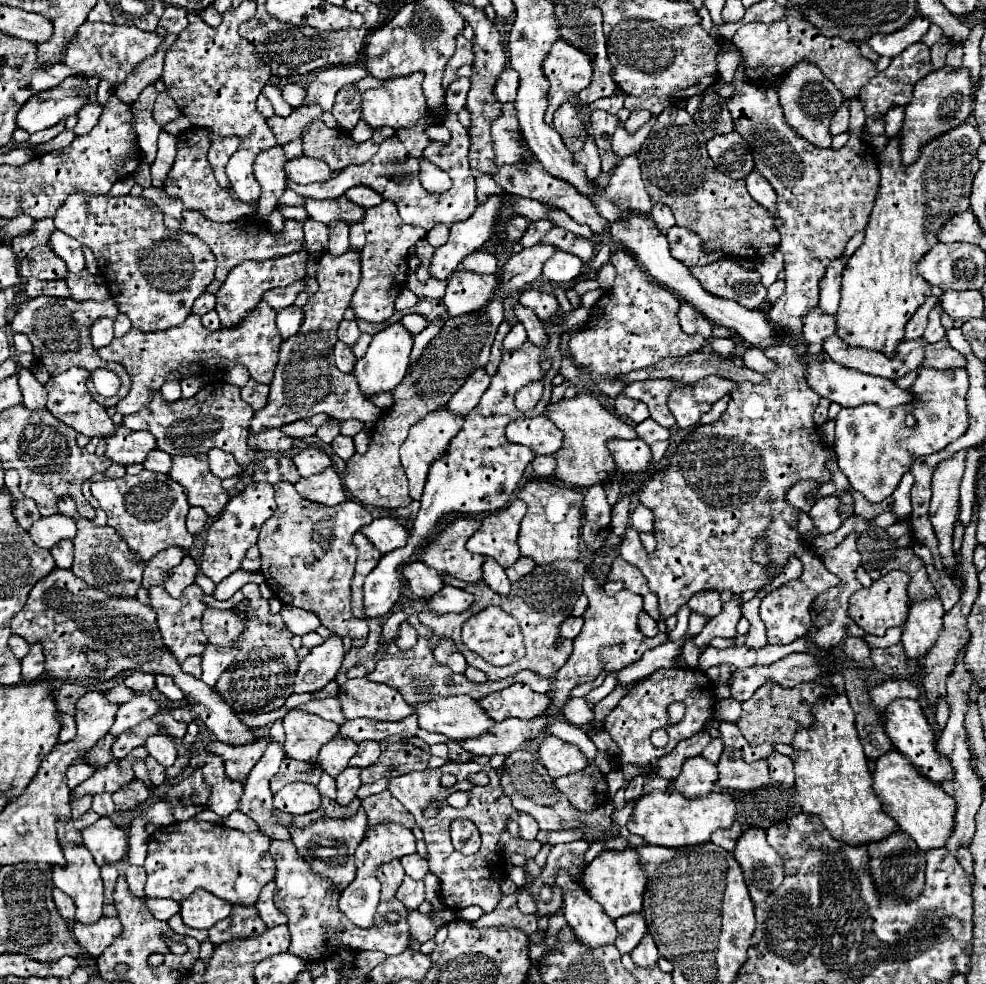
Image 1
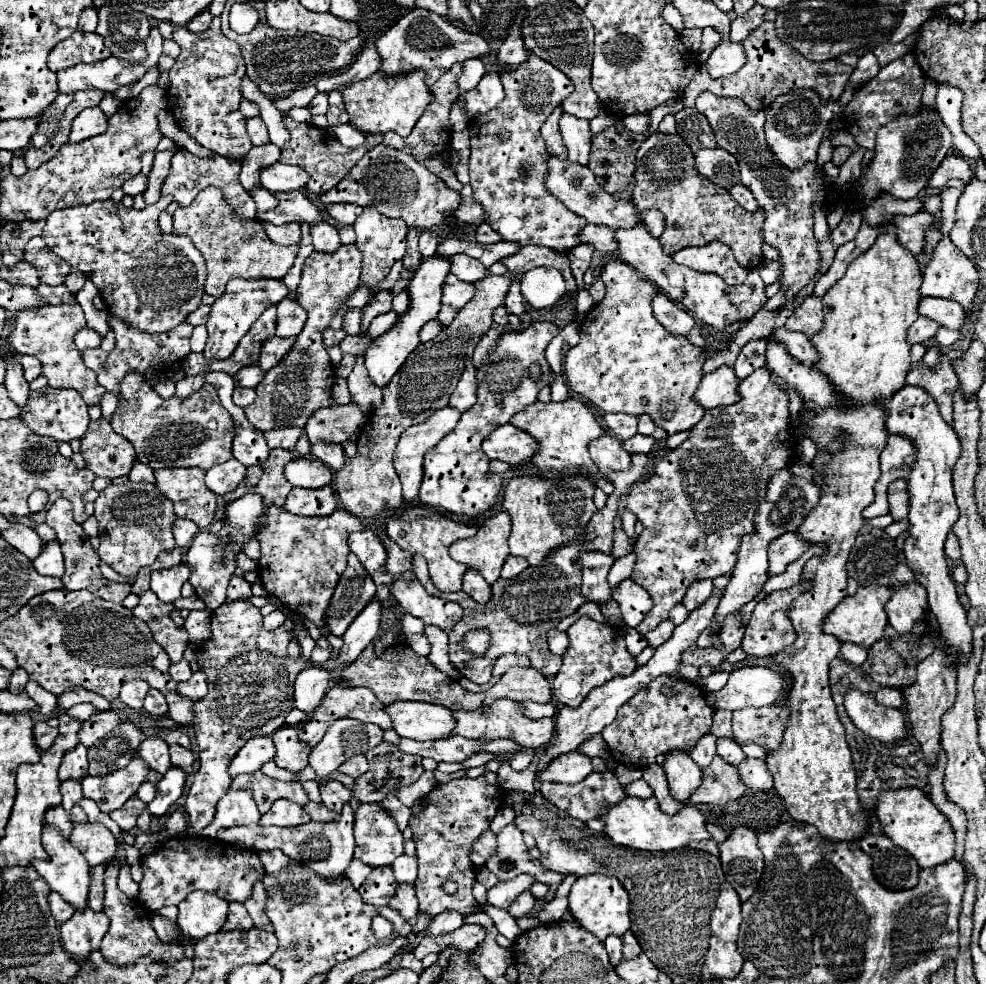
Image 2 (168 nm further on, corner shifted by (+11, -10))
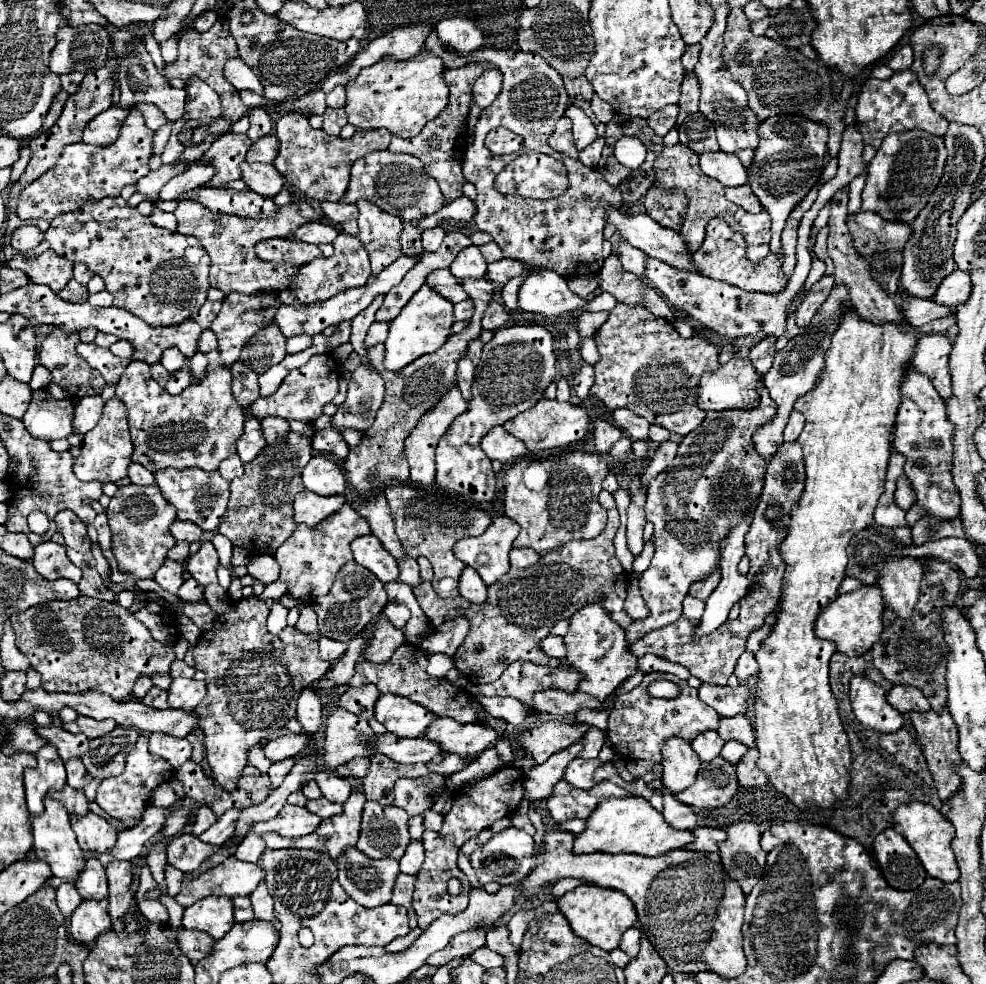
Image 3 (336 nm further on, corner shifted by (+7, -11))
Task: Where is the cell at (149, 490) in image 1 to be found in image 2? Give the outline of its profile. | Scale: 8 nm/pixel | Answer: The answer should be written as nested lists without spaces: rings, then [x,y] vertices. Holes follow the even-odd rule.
[[[127,482],[121,486],[109,486],[99,492],[95,502],[95,518],[99,522],[99,558],[107,562],[115,572],[135,578],[139,568],[155,562],[157,554],[175,548],[171,526],[175,522],[173,504],[157,490],[155,484]]]

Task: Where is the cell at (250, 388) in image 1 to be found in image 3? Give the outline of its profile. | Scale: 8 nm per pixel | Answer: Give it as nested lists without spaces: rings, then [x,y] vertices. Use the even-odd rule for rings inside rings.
[[[241,361],[233,363],[231,367],[233,373],[233,395],[237,403],[247,409],[257,397],[259,397],[259,383],[257,383],[257,373],[253,373],[247,365]]]

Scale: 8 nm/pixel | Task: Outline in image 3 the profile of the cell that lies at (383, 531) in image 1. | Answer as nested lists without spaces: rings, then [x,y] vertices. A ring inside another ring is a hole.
[[[375,535],[357,537],[351,543],[351,551],[353,551],[353,559],[363,567],[367,567],[371,573],[375,573],[381,583],[391,583],[397,579],[399,575],[397,561],[393,559],[393,555],[385,551],[385,547]]]

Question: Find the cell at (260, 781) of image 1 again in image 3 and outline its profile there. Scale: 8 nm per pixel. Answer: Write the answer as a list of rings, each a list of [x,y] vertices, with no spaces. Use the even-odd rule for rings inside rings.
[[[227,809],[225,815],[221,815],[207,831],[203,831],[199,835],[199,839],[205,841],[205,843],[211,843],[211,845],[225,843],[235,833],[239,815],[241,815],[241,809]]]

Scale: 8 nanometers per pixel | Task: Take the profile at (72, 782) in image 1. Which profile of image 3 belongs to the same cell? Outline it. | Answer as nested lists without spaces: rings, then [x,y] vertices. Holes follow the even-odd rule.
[[[35,725],[35,727],[41,737],[45,737],[51,745],[57,747],[63,761],[81,759],[83,753],[89,749],[89,739],[85,735],[73,735],[65,729],[59,729],[57,725],[49,725],[49,727]]]

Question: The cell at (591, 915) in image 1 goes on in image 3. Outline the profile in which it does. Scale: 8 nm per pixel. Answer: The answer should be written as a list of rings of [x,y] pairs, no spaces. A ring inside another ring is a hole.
[[[507,827],[501,833],[495,833],[481,849],[477,849],[471,855],[471,865],[477,871],[479,881],[485,885],[489,881],[495,881],[499,885],[513,885],[525,879],[529,871],[535,867],[535,851],[533,851],[533,837],[529,837],[525,831],[517,827]]]

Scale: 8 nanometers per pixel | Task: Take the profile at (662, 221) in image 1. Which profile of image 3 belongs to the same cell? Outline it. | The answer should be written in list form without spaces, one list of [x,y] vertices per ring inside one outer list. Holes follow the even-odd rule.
[[[651,187],[645,195],[645,209],[661,227],[679,231],[686,215],[687,197],[680,189],[663,190]]]

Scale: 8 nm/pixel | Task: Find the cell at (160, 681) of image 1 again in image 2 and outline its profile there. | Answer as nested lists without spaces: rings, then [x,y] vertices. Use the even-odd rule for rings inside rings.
[[[149,690],[147,696],[145,696],[145,704],[143,708],[155,716],[163,716],[167,714],[167,702],[165,702],[165,696],[159,692],[159,690]]]

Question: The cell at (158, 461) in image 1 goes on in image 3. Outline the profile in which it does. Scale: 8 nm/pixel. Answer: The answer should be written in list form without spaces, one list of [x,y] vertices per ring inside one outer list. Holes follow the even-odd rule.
[[[131,463],[131,465],[129,465],[129,479],[131,479],[131,483],[135,483],[135,485],[151,485],[151,483],[155,483],[153,473],[147,471],[147,469],[145,469],[143,465],[139,465],[139,463]]]

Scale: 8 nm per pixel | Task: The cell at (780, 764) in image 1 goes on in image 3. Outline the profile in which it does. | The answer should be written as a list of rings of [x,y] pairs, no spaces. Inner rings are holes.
[[[749,749],[745,753],[745,757],[737,763],[737,779],[741,787],[765,787],[769,783],[767,775],[757,767],[757,759],[759,759],[759,751],[757,749]]]

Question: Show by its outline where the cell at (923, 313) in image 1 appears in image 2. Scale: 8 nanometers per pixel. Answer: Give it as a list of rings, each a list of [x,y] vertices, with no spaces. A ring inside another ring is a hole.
[[[919,316],[919,318],[913,322],[913,326],[909,328],[907,334],[909,334],[909,344],[929,342],[929,340],[935,338],[935,334],[937,334],[937,322]]]

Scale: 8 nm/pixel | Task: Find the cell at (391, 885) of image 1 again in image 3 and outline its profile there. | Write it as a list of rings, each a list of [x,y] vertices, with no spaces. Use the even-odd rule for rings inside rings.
[[[349,847],[337,861],[339,883],[351,899],[363,907],[379,907],[391,901],[393,885],[399,875],[399,863],[393,859],[369,859],[355,847]]]

